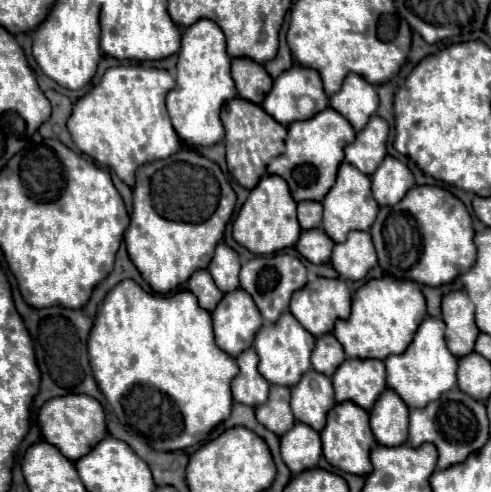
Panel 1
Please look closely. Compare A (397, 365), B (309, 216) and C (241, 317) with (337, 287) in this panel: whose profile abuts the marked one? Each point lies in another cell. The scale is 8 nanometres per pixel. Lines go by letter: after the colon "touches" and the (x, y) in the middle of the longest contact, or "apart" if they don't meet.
A: apart
B: apart
C: apart

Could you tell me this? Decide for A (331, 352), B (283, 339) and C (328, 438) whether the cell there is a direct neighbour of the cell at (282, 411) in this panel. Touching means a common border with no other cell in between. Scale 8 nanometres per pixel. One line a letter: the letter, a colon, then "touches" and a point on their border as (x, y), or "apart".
A: apart
B: touches (281, 385)
C: apart

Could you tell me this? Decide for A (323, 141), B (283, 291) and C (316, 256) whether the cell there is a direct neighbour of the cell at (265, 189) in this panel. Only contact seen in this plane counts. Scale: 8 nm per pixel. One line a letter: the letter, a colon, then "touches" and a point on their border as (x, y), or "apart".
A: touches (279, 176)
B: touches (267, 254)
C: touches (298, 237)

